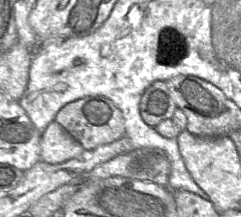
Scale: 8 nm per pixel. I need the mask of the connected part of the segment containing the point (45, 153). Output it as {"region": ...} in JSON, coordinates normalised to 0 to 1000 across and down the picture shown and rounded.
{"region":[[[228,553],[170,622],[166,742],[199,756],[249,756],[320,724],[349,696]]]}

